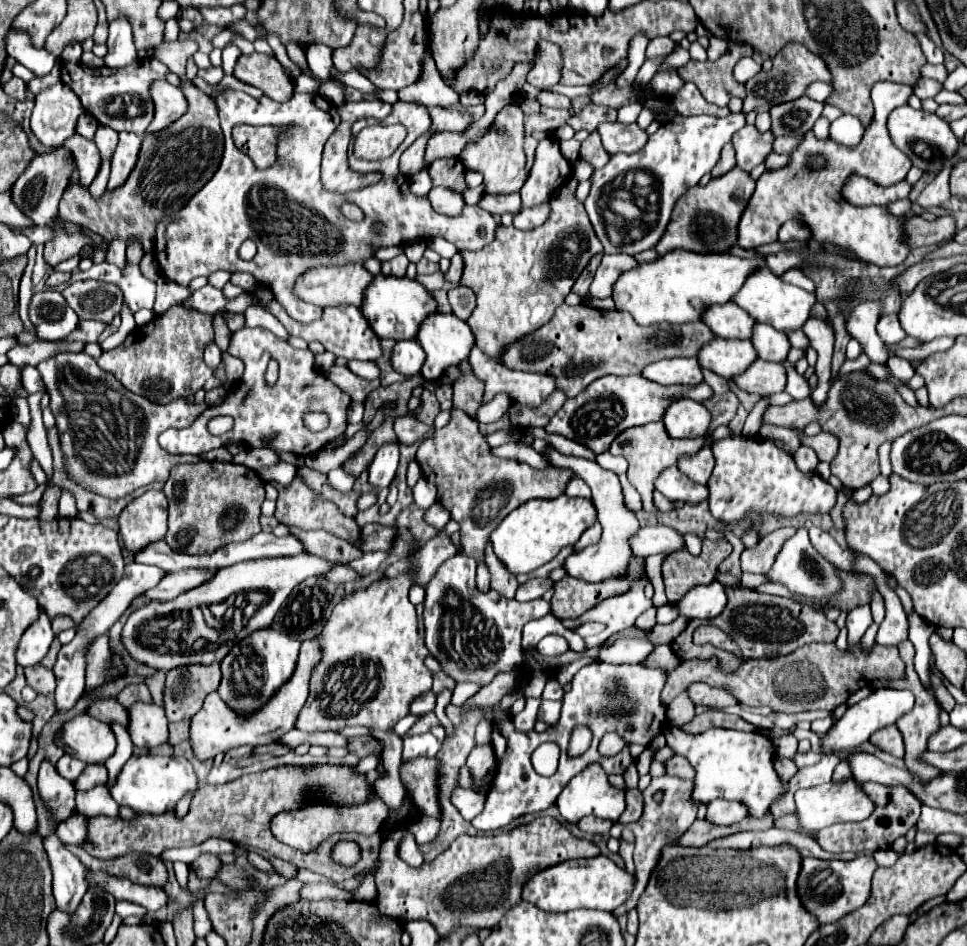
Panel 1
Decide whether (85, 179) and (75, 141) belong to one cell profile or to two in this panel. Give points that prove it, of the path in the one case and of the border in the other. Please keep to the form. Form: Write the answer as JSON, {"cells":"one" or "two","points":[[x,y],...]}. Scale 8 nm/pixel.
{"cells":"one","points":[[84,160]]}

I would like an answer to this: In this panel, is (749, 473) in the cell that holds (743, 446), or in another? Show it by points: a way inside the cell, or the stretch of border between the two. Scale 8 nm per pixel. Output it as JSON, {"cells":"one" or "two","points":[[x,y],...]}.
{"cells":"one","points":[[748,460]]}

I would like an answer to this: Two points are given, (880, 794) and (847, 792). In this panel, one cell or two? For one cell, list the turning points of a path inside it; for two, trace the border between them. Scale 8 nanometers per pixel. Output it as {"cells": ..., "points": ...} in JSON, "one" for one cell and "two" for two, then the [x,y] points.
{"cells":"two","points":[[841,826],[847,822],[863,821],[873,812],[874,804],[870,798],[867,798],[866,794],[863,794],[863,791],[860,789],[861,784]]}

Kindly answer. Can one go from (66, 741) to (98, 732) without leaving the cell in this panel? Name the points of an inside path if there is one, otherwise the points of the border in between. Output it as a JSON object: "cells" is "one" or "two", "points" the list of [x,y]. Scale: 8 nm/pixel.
{"cells":"one","points":[[82,738]]}

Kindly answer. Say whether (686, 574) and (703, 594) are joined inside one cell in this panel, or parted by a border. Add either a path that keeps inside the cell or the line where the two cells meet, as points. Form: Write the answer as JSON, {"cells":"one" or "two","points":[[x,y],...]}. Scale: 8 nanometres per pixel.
{"cells":"two","points":[[669,602],[679,601],[692,587],[695,587],[696,585],[707,585],[708,583],[711,583],[713,580],[715,580]]}

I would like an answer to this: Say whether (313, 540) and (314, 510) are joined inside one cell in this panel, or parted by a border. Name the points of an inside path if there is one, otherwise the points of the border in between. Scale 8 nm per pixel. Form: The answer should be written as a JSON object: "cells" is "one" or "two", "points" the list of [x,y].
{"cells":"two","points":[[290,528],[297,527],[305,530],[328,531],[328,533],[358,546]]}

